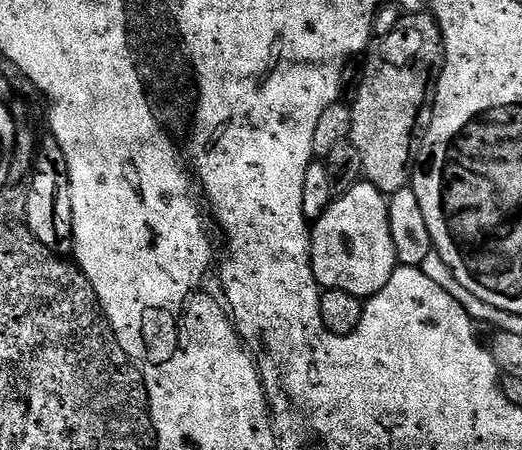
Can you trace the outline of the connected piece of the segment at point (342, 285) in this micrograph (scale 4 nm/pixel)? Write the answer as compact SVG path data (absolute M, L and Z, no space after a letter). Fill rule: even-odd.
M360 183L348 193L340 193L332 201L330 207L321 215L321 219L314 222L311 229L311 266L315 281L323 289L349 291L349 295L360 299L368 299L374 293L382 294L387 288L389 279L397 267L393 235L389 235L388 198L377 187Z

